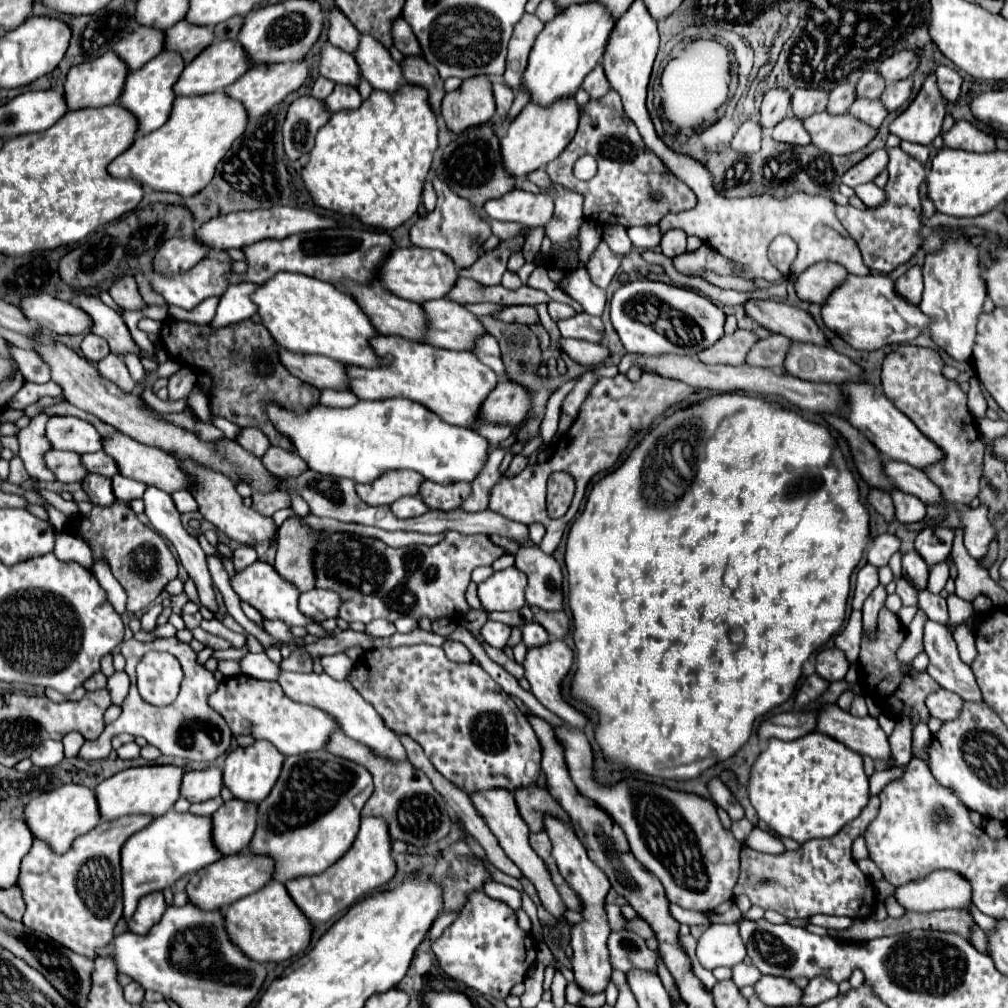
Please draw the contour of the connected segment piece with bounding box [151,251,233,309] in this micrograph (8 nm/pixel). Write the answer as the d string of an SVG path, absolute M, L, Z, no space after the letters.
M209 251L205 259L201 259L193 269L189 269L187 273L177 273L173 277L161 277L157 273L151 275L151 285L157 293L161 293L165 297L165 301L169 305L177 305L183 309L193 309L197 303L201 303L207 297L221 297L227 287L229 287L229 279L227 275L233 273L233 259L229 257L227 251Z

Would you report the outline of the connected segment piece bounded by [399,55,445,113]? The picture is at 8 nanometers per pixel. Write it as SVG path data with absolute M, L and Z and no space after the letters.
M421 55L403 57L403 61L399 65L401 65L401 71L403 71L403 77L409 83L421 85L421 87L425 87L429 91L429 103L439 113L445 91L443 91L443 81L439 79L437 69L433 65L429 65L425 61L425 57L421 57Z

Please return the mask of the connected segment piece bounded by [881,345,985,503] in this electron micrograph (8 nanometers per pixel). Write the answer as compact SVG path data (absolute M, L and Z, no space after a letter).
M899 345L885 357L881 381L887 399L945 453L945 461L941 465L933 465L933 469L925 473L939 485L949 501L971 503L979 495L985 445L979 439L977 425L973 423L975 419L967 407L967 393L955 379L947 379L943 375L941 355L929 347Z

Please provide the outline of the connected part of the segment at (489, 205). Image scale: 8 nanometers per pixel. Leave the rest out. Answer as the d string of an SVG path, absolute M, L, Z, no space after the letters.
M519 187L485 203L485 213L497 221L513 221L527 227L543 227L553 219L553 199L545 193L529 193Z

